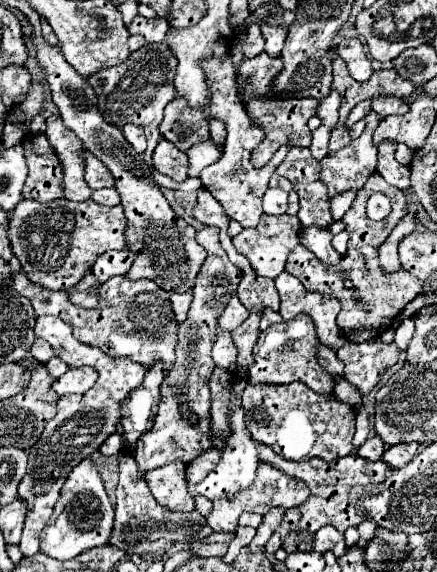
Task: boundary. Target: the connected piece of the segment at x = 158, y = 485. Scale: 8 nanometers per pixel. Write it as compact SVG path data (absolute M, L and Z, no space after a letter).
M174 462L144 474L154 500L172 512L190 512L194 508L194 500L186 494L184 472L186 464Z

